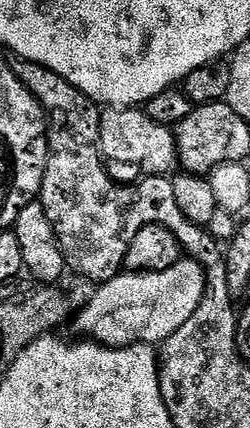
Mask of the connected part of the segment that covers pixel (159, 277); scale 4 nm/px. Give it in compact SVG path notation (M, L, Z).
M181 258L165 270L156 272L124 271L122 274L115 275L112 280L102 281L96 288L99 289L92 294L91 301L80 312L78 309L73 320L76 330L83 335L80 337L101 344L104 348L127 348L130 344L159 346L170 336L177 334L177 330L181 330L181 326L185 326L185 322L189 322L189 318L193 318L197 306L203 301L205 295L205 273L195 260Z

